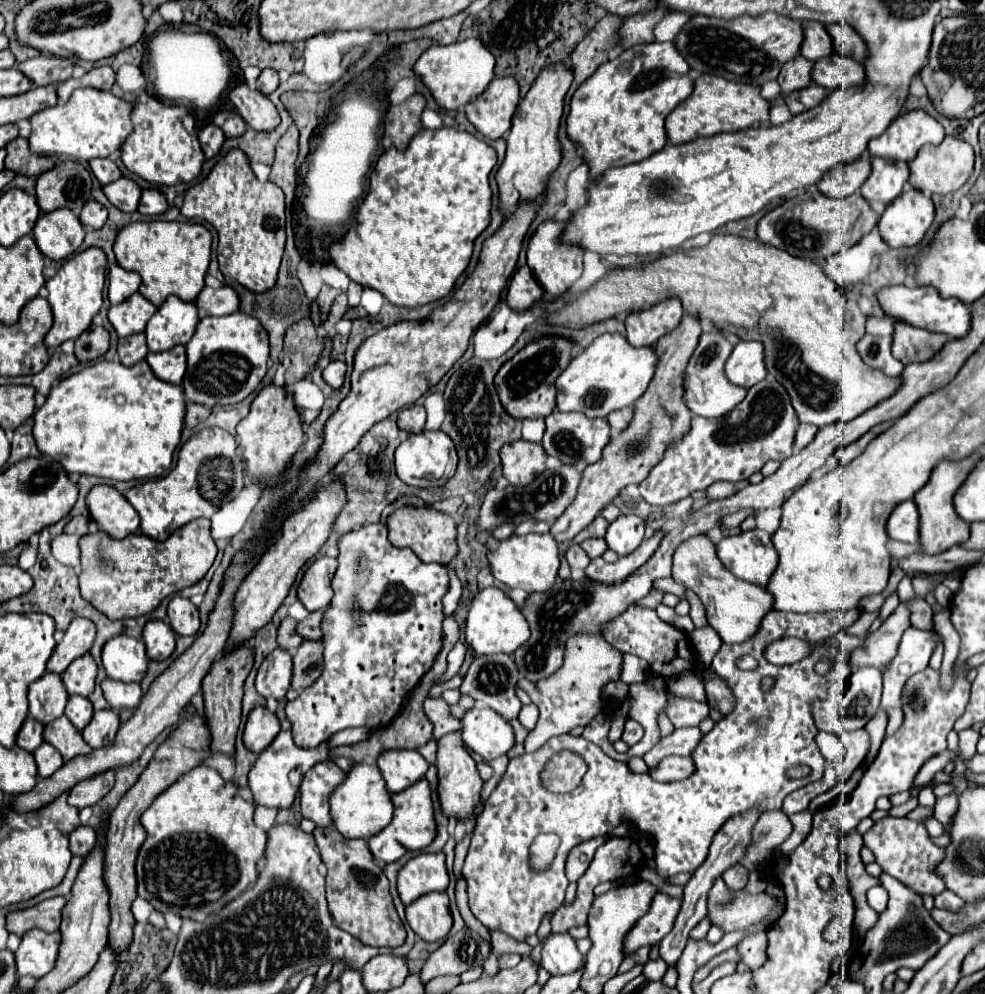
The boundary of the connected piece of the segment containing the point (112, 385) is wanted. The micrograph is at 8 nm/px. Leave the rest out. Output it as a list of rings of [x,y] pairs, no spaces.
[[[101,360],[85,370],[57,382],[47,402],[33,414],[33,436],[41,454],[57,460],[69,474],[93,474],[111,480],[157,478],[167,472],[173,452],[179,446],[185,418],[185,396],[181,386],[161,382],[145,360],[135,366]]]

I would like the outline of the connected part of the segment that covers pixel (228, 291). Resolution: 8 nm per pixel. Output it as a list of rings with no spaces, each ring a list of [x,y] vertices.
[[[205,286],[197,296],[197,310],[199,310],[199,318],[233,314],[239,310],[237,292],[231,286],[221,286],[217,290]]]

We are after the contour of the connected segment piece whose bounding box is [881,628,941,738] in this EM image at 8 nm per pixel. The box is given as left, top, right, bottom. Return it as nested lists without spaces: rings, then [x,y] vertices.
[[[907,628],[903,638],[901,638],[901,644],[899,644],[899,652],[895,656],[895,660],[891,662],[889,670],[883,674],[883,698],[881,698],[881,706],[889,712],[889,724],[887,724],[887,730],[885,730],[885,738],[889,738],[891,734],[897,732],[897,728],[903,724],[903,710],[901,710],[901,690],[907,682],[909,676],[917,674],[917,670],[925,670],[929,666],[929,658],[935,650],[935,646],[941,642],[941,636],[931,628],[931,630],[917,630],[917,628]]]

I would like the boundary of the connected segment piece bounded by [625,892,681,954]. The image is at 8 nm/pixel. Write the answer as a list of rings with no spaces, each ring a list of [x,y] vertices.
[[[657,892],[651,900],[649,912],[633,926],[625,938],[625,954],[635,952],[645,944],[657,944],[669,930],[679,914],[681,898],[673,898],[665,892]]]

